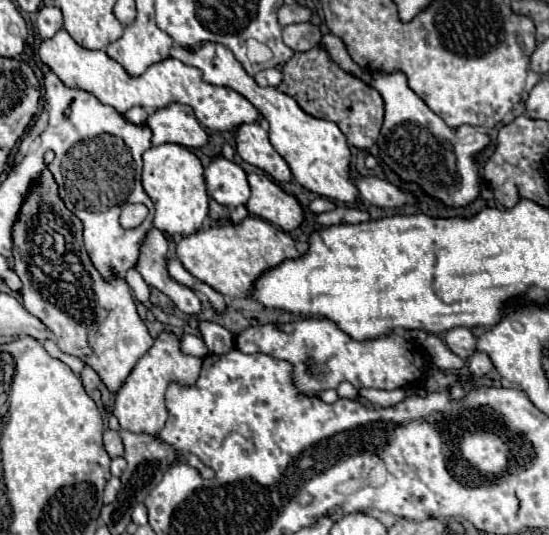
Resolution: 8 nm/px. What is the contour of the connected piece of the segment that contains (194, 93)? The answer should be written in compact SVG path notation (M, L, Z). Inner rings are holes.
M59 30L51 40L43 40L39 56L59 76L59 80L65 86L81 88L97 96L103 104L113 106L119 114L125 114L133 106L141 106L145 110L159 110L167 104L179 102L191 106L197 120L209 130L225 132L225 130L235 130L241 124L259 120L257 108L251 102L247 102L239 92L207 84L197 68L187 66L171 56L157 64L151 64L141 76L133 78L125 72L125 68L119 62L109 58L103 50L87 50L79 46L65 30Z

